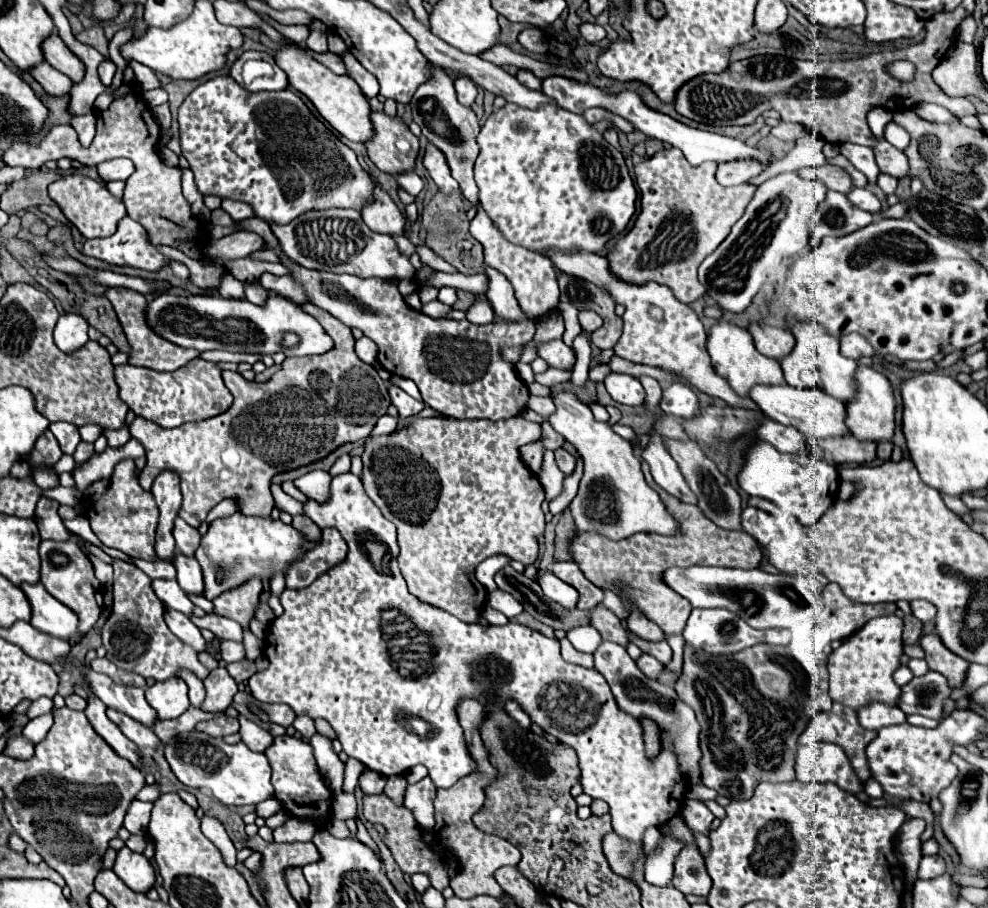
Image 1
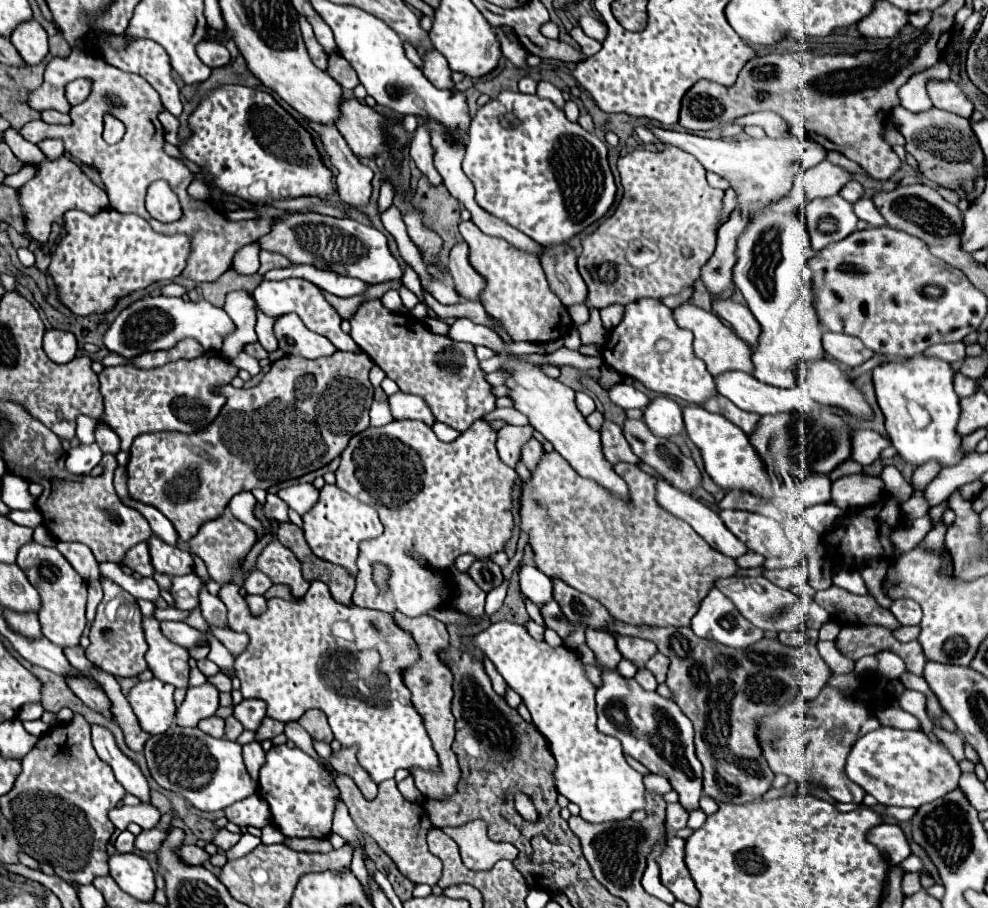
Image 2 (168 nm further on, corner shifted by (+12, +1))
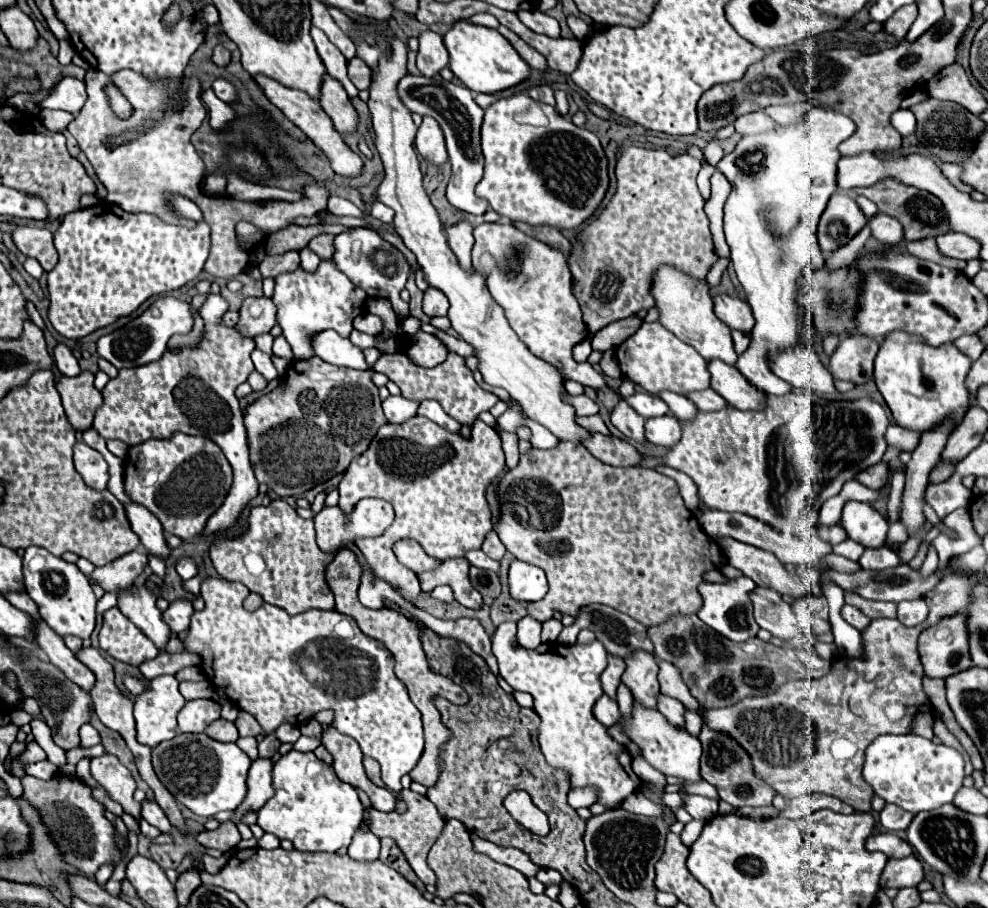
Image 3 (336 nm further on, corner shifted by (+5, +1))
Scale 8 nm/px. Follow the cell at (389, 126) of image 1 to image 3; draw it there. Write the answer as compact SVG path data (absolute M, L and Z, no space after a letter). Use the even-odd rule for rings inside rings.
M328 75L324 77L320 105L342 135L354 135L358 131L360 117L352 105L352 99L348 97L348 93L344 93L344 87Z

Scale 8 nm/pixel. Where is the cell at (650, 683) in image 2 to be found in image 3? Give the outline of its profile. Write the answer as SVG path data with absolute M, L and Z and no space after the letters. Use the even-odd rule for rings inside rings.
M660 693L658 695L658 709L660 709L660 713L664 713L664 717L676 721L676 725L684 725L684 705L678 699Z

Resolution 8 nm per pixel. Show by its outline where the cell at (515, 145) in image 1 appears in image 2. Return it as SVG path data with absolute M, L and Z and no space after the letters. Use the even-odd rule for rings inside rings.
M503 91L483 105L469 127L469 141L463 159L463 171L475 187L475 201L491 215L505 219L515 229L541 245L567 243L593 221L601 219L615 201L615 181L607 163L605 143L571 123L551 101L537 95Z

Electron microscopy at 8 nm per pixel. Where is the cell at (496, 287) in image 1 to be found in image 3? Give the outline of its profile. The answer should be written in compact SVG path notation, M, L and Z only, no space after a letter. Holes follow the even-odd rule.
M460 221L458 225L450 227L446 231L448 235L448 245L454 251L454 255L458 257L458 263L464 267L464 271L472 273L472 261L470 261L470 251L474 245L474 237L472 237L472 225L468 221Z

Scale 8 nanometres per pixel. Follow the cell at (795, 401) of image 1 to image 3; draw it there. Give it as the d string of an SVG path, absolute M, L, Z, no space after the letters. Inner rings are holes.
M710 361L708 371L712 373L712 389L720 393L730 405L742 411L766 409L768 395L756 389L736 367L724 365L722 361Z

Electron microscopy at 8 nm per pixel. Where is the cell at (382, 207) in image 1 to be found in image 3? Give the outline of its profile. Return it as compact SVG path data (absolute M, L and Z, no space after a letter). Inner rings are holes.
M256 77L258 85L264 89L266 97L270 99L270 103L274 103L294 125L298 125L312 141L318 149L322 149L326 153L326 157L330 159L332 169L348 179L356 179L358 175L362 175L364 169L364 161L346 145L346 141L342 139L342 135L336 131L332 119L324 113L322 105L318 101L312 101L312 97L304 97L304 93L294 91L294 89L284 89L284 85L276 85L276 81L268 81L268 77Z

